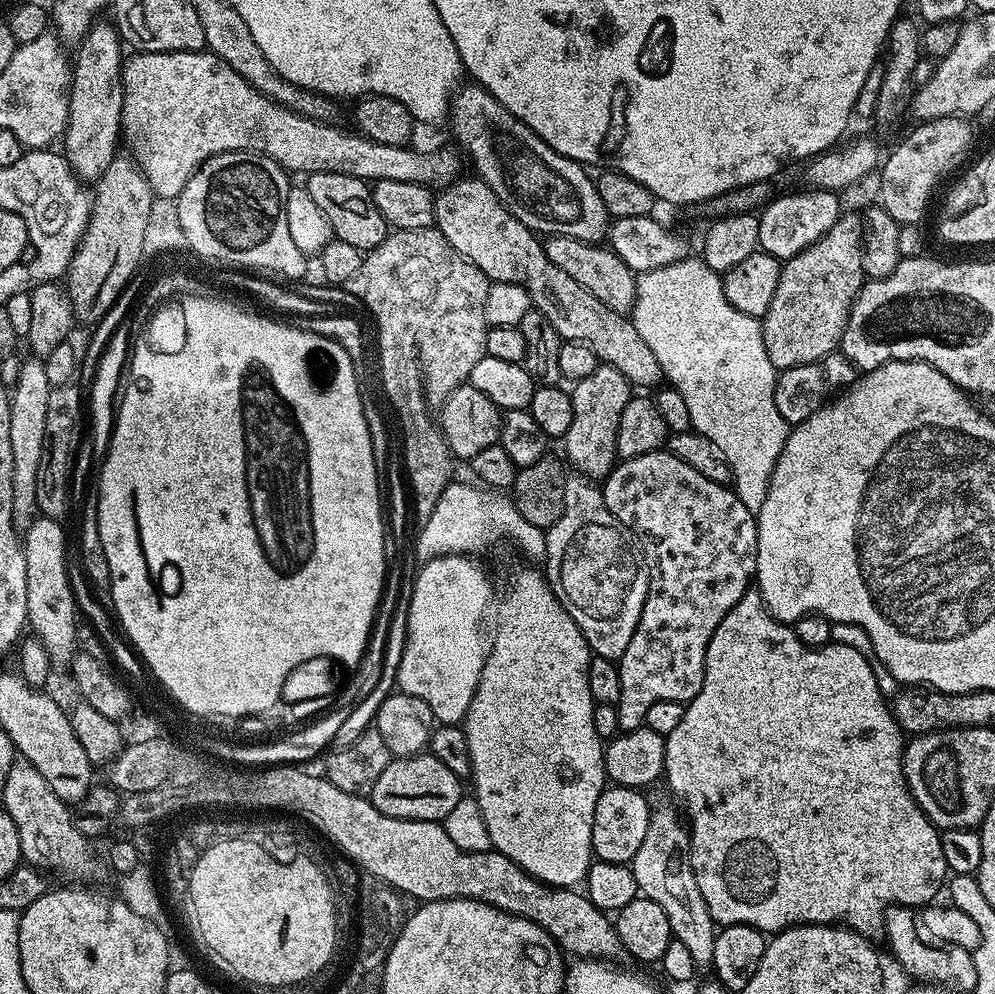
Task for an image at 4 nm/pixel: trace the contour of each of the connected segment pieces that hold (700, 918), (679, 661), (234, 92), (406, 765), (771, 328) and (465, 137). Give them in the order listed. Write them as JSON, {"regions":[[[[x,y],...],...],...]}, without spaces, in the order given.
{"regions":[[[[671,799],[668,800],[660,800],[657,804],[655,801],[651,805],[652,813],[650,826],[646,828],[646,839],[642,841],[642,846],[638,846],[638,854],[634,854],[630,867],[639,895],[662,906],[666,918],[670,918],[670,930],[674,939],[683,942],[686,950],[690,950],[690,958],[694,958],[697,969],[708,970],[712,967],[718,925],[713,920],[706,906],[706,898],[702,898],[702,890],[698,890],[698,882],[694,878],[690,862],[692,837],[689,825],[681,809]]],[[[669,450],[642,454],[638,458],[630,458],[629,460],[620,460],[612,471],[604,477],[602,491],[610,514],[614,514],[614,518],[622,521],[640,541],[643,551],[646,553],[648,565],[648,597],[636,617],[636,626],[631,629],[628,636],[628,645],[618,662],[620,677],[622,678],[622,694],[620,695],[620,701],[616,704],[616,713],[620,719],[621,729],[629,732],[643,725],[646,710],[650,710],[650,706],[654,706],[654,702],[662,702],[663,700],[687,702],[696,697],[698,690],[702,690],[704,667],[706,666],[706,646],[710,642],[714,630],[718,630],[718,622],[722,622],[722,618],[726,618],[726,614],[738,602],[738,598],[742,598],[742,594],[749,591],[756,575],[758,530],[756,529],[756,516],[750,510],[746,510],[746,505],[742,503],[742,498],[738,498],[736,491],[728,484],[719,484],[716,481],[711,481],[710,478],[706,478],[705,475],[700,474],[698,470],[694,470],[694,467],[688,465],[682,458]]],[[[207,50],[203,52],[142,52],[125,59],[120,73],[124,87],[122,106],[122,140],[133,160],[144,171],[157,197],[175,198],[186,186],[186,182],[212,156],[223,152],[261,152],[274,158],[289,173],[333,172],[350,174],[365,182],[393,180],[394,182],[414,182],[425,186],[447,186],[461,175],[459,151],[444,148],[441,152],[415,152],[412,146],[399,148],[386,146],[382,142],[369,140],[355,130],[339,132],[335,123],[323,124],[312,121],[301,114],[292,113],[264,97],[246,82],[222,58]]],[[[431,754],[401,756],[389,759],[386,770],[382,770],[382,774],[378,774],[378,782],[374,782],[370,799],[373,806],[387,816],[402,818],[403,820],[442,822],[450,814],[450,810],[454,810],[454,806],[458,806],[458,802],[462,799],[460,784],[462,784],[461,777],[456,776],[453,770],[443,765],[438,758]]],[[[841,215],[838,222],[814,246],[802,250],[794,258],[783,261],[778,290],[774,294],[774,302],[770,302],[770,310],[762,318],[766,354],[770,354],[770,362],[778,370],[793,368],[821,360],[823,356],[831,356],[840,347],[840,339],[844,337],[846,322],[852,313],[856,295],[866,283],[864,274],[864,230],[866,224],[856,216]]],[[[468,82],[457,91],[452,98],[451,124],[452,132],[461,144],[459,147],[466,156],[468,151],[473,166],[480,171],[477,172],[479,179],[484,180],[490,190],[494,190],[496,197],[504,203],[504,208],[510,210],[518,222],[537,234],[559,234],[589,242],[600,242],[607,237],[610,217],[606,206],[602,206],[602,198],[598,198],[595,179],[591,175],[588,177],[589,169],[577,160],[558,154],[542,137],[536,136],[534,130],[527,128],[517,116],[510,114],[510,110],[503,108],[485,88]]]]}

